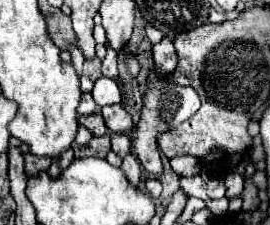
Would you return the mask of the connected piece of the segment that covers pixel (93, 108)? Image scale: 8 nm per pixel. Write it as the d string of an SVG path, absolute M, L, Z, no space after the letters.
M83 94L83 96L81 96L81 104L79 104L79 108L77 108L77 114L79 114L79 116L87 116L87 114L93 114L93 112L97 112L97 110L99 110L99 106L93 102L91 94Z

